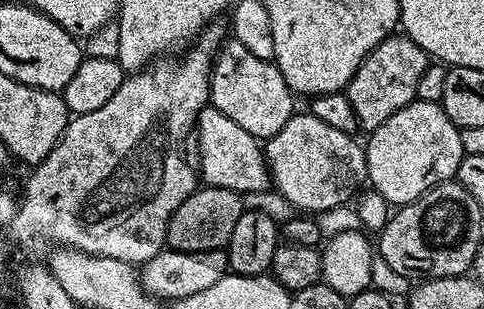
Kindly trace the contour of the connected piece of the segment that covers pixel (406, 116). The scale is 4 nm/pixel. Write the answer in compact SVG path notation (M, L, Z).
M420 99L393 113L366 138L367 179L391 205L411 203L438 183L454 180L464 157L459 128L449 121L443 106Z

